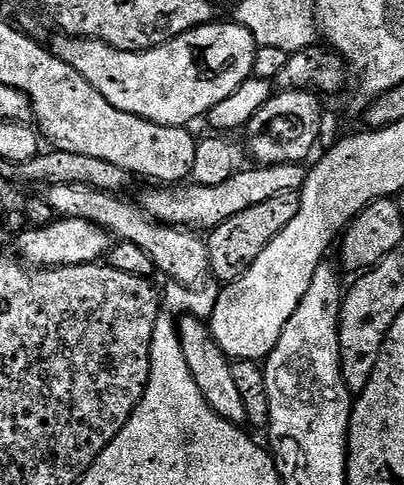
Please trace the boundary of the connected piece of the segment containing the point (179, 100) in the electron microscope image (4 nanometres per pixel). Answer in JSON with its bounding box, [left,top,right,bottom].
[49,20,257,127]

